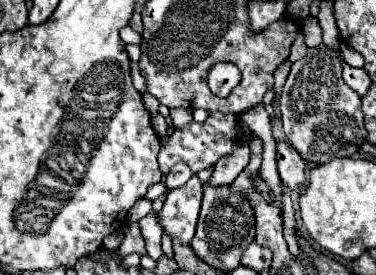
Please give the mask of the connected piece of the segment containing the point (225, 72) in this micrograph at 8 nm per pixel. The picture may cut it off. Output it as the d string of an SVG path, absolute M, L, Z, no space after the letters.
M230 62L216 64L214 68L210 68L210 74L208 74L208 86L214 94L230 94L240 80L240 70Z

